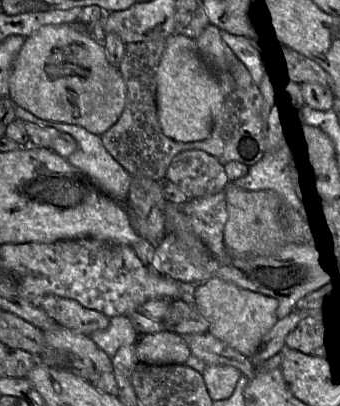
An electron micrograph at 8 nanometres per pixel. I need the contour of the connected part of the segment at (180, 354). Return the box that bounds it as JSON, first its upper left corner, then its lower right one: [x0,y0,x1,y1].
[135,329,191,364]

